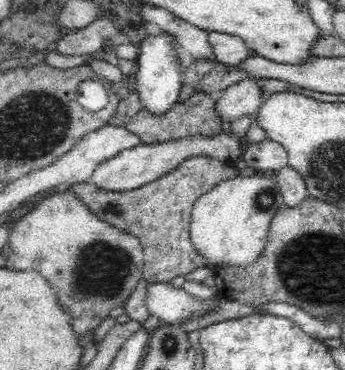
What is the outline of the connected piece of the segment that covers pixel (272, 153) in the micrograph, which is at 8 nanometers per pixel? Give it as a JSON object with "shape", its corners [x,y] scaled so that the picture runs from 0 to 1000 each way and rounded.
{"shape":[[[783,376],[725,392],[704,432],[719,441],[719,451],[748,462],[809,465],[835,443],[832,405],[812,386]]]}

